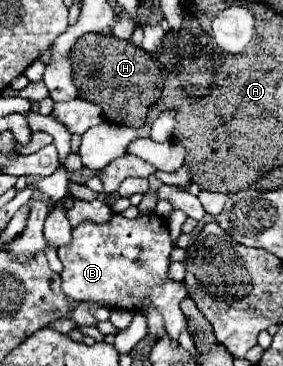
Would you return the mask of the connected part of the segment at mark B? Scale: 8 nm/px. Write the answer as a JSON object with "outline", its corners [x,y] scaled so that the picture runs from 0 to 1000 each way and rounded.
{"outline":[[[548,579],[498,585],[477,601],[449,601],[428,585],[399,585],[392,607],[364,617],[329,617],[322,607],[293,607],[272,623],[258,623],[251,672],[223,672],[223,683],[201,689],[223,716],[216,787],[237,814],[258,814],[279,825],[329,820],[343,831],[364,831],[385,842],[435,842],[435,847],[491,847],[512,820],[534,820],[541,836],[576,858],[590,913],[625,940],[633,907],[661,896],[661,863],[640,852],[640,820],[661,814],[661,792],[647,770],[611,770],[590,760],[590,732],[597,732],[590,678],[611,678],[611,656],[604,656],[590,607],[562,596]]]}

